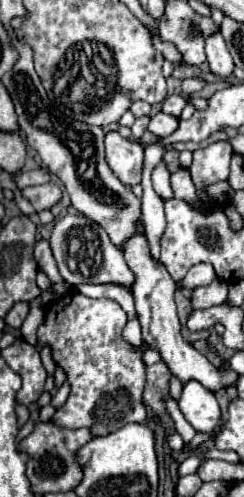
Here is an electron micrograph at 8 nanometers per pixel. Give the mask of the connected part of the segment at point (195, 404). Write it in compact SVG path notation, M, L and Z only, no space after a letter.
M188 382L184 386L180 410L196 432L210 434L220 422L220 406L216 396L198 382Z

